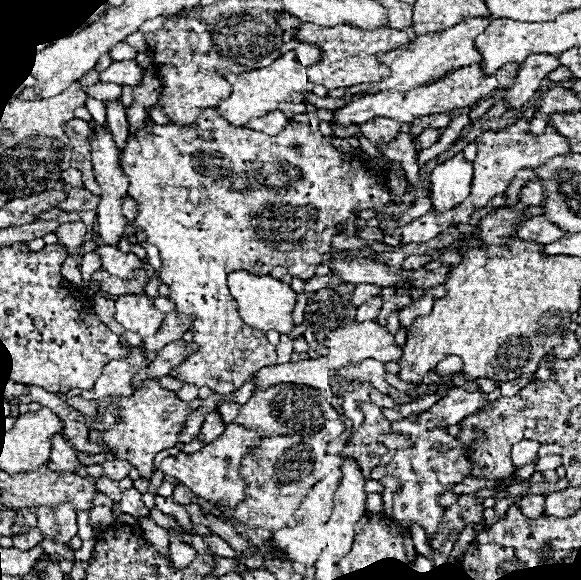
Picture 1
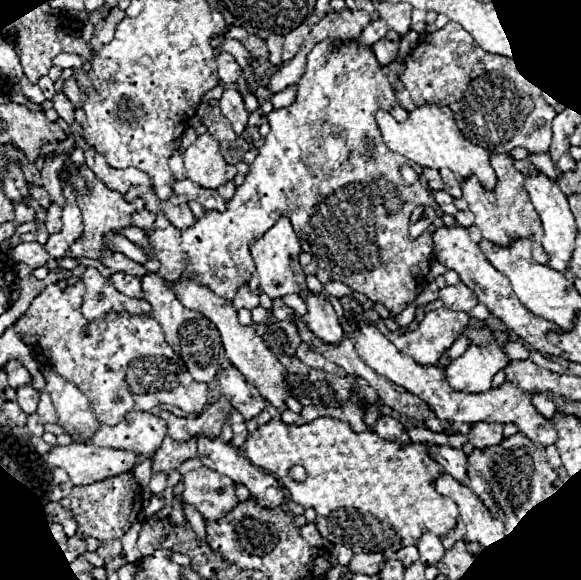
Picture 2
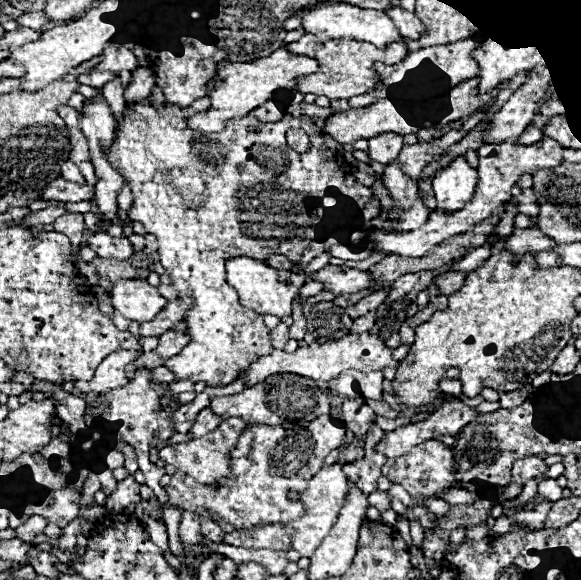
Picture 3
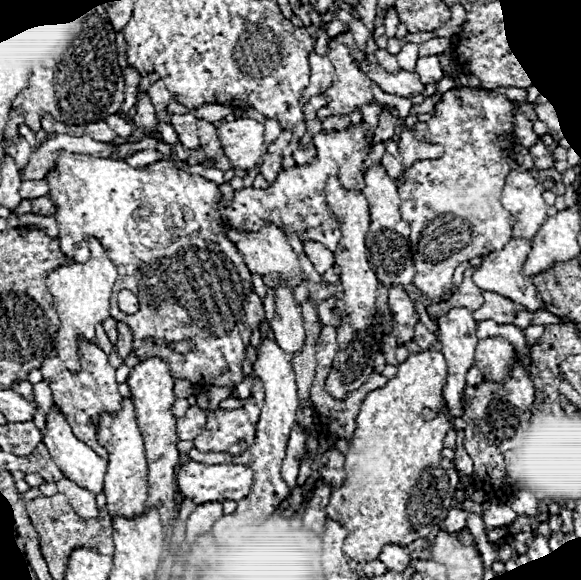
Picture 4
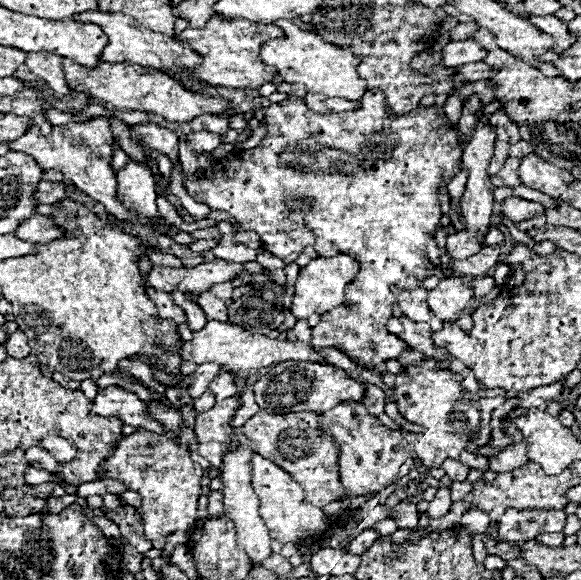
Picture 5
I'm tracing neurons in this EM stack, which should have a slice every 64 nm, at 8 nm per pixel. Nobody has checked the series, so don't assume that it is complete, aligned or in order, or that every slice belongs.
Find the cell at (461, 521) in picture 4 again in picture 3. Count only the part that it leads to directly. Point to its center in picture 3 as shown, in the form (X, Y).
(566, 364)

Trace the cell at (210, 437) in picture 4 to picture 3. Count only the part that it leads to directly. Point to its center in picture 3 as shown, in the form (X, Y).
(406, 193)

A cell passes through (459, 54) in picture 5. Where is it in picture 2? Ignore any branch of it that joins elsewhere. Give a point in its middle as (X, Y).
(397, 16)

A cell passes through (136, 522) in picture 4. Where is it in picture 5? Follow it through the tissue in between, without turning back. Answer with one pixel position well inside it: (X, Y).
(82, 42)

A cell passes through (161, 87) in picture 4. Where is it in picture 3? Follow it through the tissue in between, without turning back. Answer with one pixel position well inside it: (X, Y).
(71, 224)

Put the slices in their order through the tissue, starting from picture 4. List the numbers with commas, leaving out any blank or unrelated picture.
4, 2, 3, 1, 5

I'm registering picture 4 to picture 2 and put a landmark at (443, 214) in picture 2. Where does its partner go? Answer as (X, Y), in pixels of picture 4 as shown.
(132, 357)

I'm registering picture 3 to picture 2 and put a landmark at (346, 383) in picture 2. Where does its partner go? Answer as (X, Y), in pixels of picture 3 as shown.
(399, 292)

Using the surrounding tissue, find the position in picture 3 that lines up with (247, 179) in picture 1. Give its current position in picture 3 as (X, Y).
(246, 168)

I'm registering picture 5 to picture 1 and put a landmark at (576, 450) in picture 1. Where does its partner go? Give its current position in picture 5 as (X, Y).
(10, 450)

